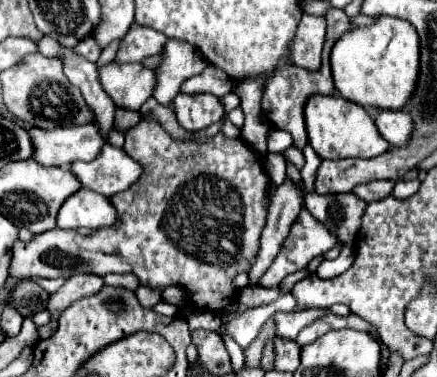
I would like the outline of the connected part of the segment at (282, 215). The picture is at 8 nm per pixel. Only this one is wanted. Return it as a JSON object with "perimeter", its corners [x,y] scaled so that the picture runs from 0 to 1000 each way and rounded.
{"perimeter":[[[652,469],[648,491],[629,496],[616,570],[611,570],[611,597],[597,618],[597,660],[570,719],[579,756],[593,751],[593,735],[611,719],[611,708],[629,687],[629,676],[643,660],[643,645],[657,629],[661,602],[680,581],[689,549],[693,549],[693,501],[684,491],[675,491],[661,469]]]}

